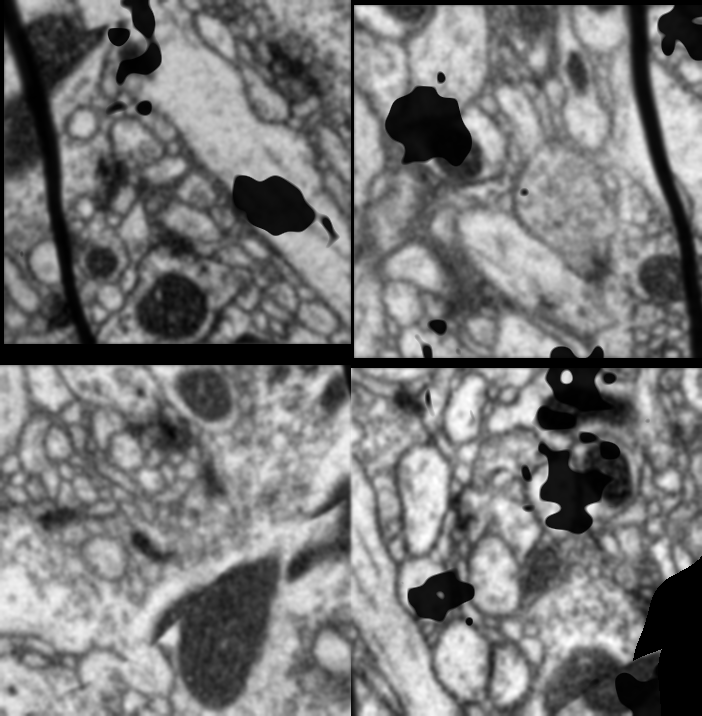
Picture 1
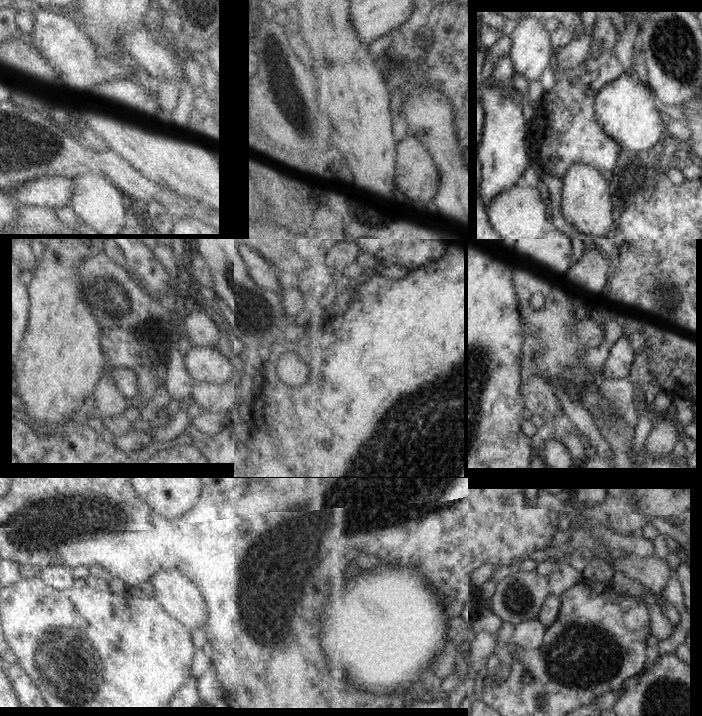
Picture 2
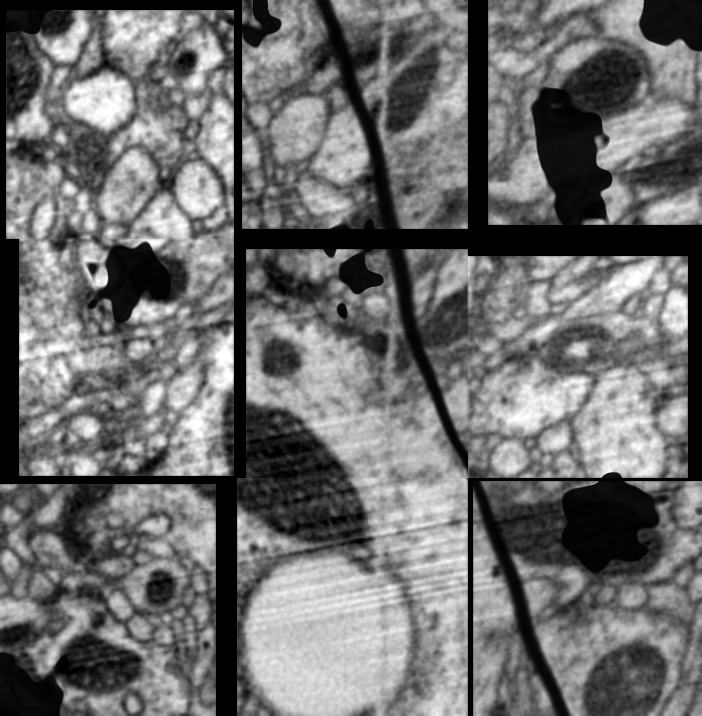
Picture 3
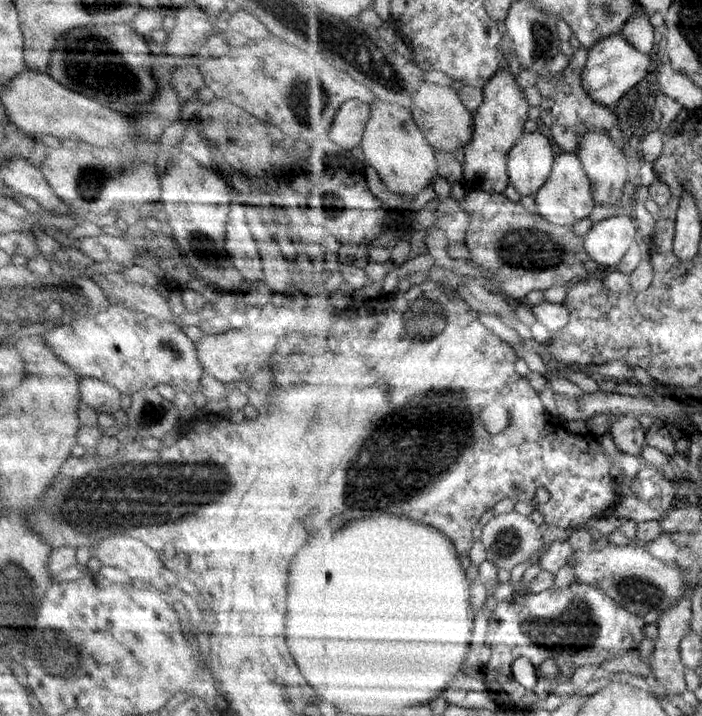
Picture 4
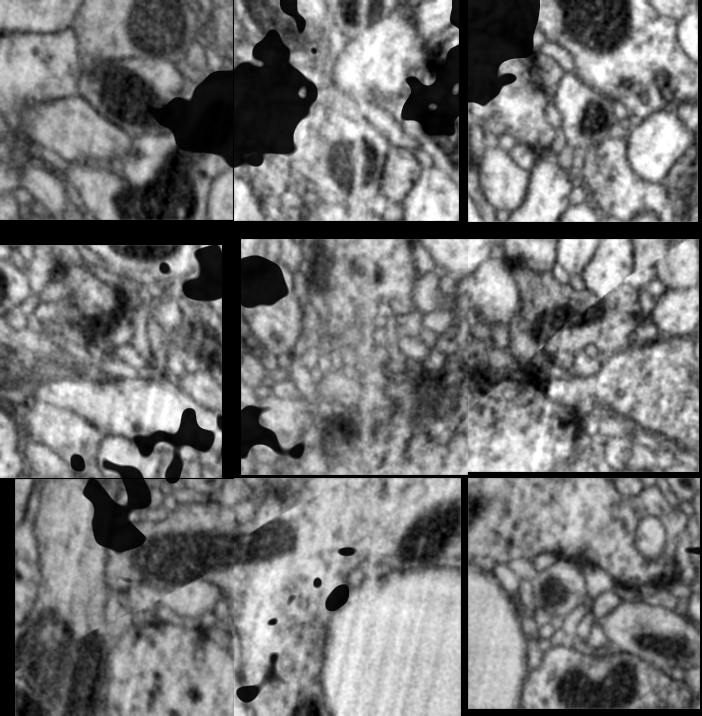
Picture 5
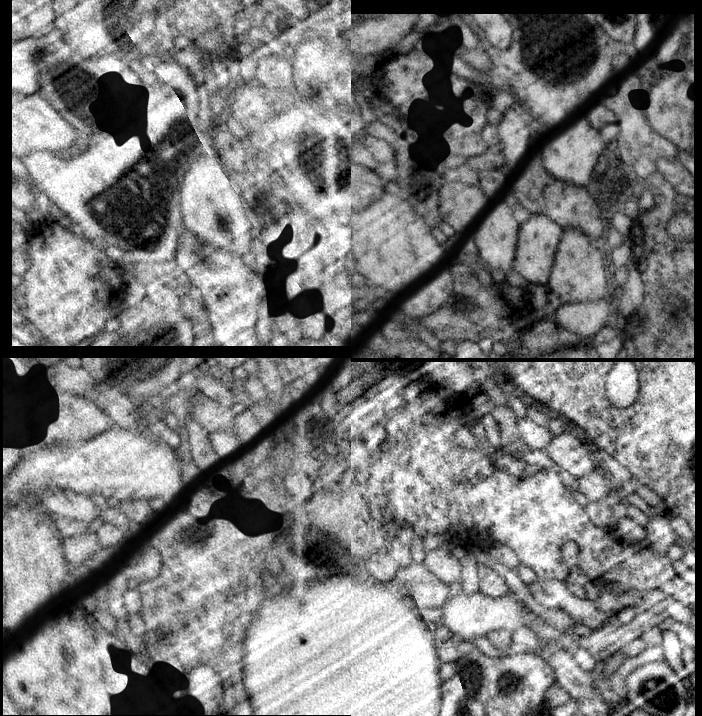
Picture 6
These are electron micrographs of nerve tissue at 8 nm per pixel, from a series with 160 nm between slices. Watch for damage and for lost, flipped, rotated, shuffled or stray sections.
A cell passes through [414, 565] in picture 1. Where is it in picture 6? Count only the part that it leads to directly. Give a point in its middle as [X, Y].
[497, 239]

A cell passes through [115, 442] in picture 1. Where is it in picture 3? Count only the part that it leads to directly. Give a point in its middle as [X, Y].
[466, 401]

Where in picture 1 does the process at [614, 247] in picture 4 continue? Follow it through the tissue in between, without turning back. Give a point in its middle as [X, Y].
[512, 680]

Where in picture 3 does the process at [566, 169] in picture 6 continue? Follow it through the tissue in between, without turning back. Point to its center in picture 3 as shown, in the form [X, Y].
[103, 100]

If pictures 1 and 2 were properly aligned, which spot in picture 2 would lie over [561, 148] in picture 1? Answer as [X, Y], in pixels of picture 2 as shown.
[259, 121]

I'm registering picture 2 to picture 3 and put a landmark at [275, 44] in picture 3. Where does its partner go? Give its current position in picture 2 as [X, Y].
[459, 83]

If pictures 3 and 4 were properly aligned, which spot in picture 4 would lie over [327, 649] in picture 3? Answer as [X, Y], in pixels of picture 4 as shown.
[375, 623]

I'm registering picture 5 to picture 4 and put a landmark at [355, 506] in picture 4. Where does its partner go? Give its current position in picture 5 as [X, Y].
[403, 563]

